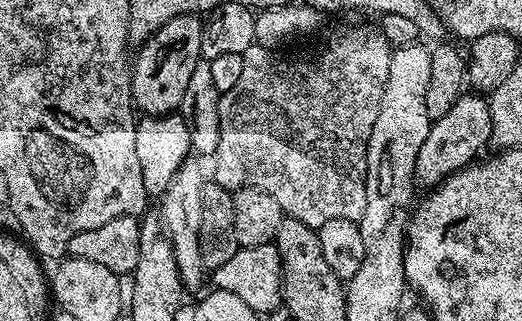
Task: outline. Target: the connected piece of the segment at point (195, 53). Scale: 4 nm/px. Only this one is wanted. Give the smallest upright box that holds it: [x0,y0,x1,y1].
[130,16,203,117]

